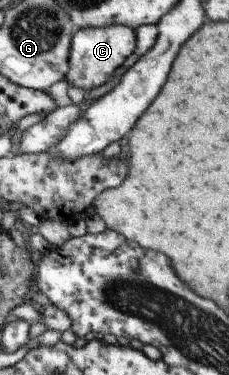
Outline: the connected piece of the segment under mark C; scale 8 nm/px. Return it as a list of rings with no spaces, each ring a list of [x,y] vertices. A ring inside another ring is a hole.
[[[110,24],[110,26],[100,26],[95,28],[82,28],[75,32],[73,37],[73,51],[70,52],[70,70],[66,78],[70,86],[81,88],[84,92],[94,90],[102,84],[112,79],[112,74],[132,56],[135,54],[138,38],[136,30],[124,24]]]

